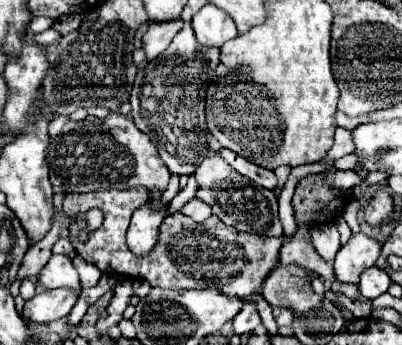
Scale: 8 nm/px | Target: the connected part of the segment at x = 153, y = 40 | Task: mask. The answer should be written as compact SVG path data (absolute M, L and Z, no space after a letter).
M181 18L173 22L151 22L147 32L143 34L143 50L147 54L147 60L155 60L157 56L161 56L181 28L183 28Z

